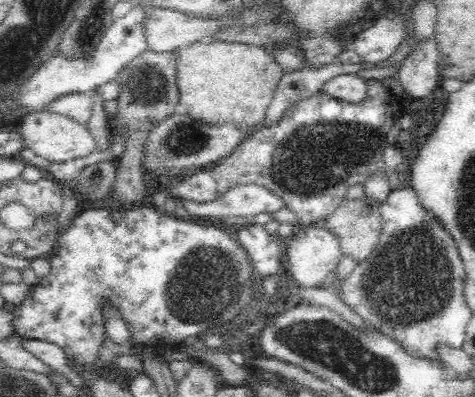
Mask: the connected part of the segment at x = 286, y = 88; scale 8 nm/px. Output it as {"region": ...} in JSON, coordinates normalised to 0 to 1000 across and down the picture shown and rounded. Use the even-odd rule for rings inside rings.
{"region":[[[758,151],[754,159],[699,161],[682,171],[636,171],[611,186],[600,184],[594,202],[585,207],[585,222],[577,232],[573,262],[560,277],[552,317],[566,320],[583,312],[596,282],[617,259],[665,237],[697,196],[728,184],[754,186],[762,176],[783,176],[792,166],[796,161],[789,156]]]}

